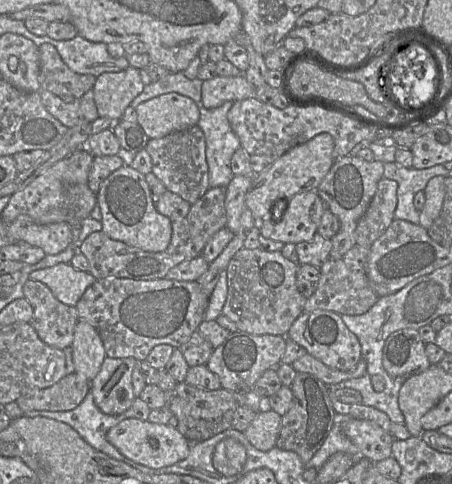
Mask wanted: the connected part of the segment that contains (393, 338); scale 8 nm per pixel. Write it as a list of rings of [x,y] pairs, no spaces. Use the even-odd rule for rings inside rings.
[[[399,330],[387,338],[383,348],[383,367],[391,377],[409,377],[430,366],[418,330]]]

